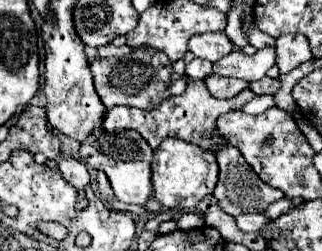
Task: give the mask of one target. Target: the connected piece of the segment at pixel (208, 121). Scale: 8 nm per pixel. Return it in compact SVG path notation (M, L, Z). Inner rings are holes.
M187 80L187 90L181 96L171 96L165 102L161 102L161 106L155 106L153 110L137 110L133 106L115 106L113 110L107 110L105 118L103 118L103 128L107 132L113 132L117 128L121 130L137 130L147 142L149 146L155 150L167 136L173 138L181 138L187 142L193 142L195 146L203 146L205 150L217 152L219 146L225 146L227 140L219 134L217 130L217 118L225 112L231 110L241 110L247 102L251 102L257 94L253 94L253 90L243 90L241 94L229 98L229 100L219 100L213 98L205 86L205 82L201 80Z

